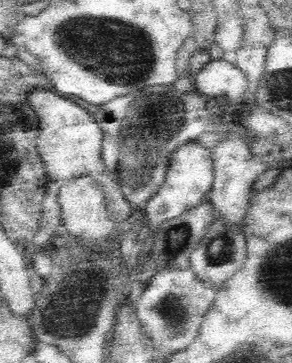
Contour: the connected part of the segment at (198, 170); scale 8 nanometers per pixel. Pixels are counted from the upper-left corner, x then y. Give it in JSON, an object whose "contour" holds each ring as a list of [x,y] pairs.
{"contour":[[[189,141],[189,143],[181,145],[175,153],[171,153],[171,157],[169,157],[169,169],[167,169],[163,185],[143,205],[143,211],[149,217],[151,229],[159,231],[159,225],[163,225],[163,223],[167,223],[171,219],[177,219],[185,211],[191,211],[193,207],[197,207],[201,203],[201,199],[205,195],[209,195],[209,191],[213,187],[213,181],[215,181],[215,169],[213,169],[211,153],[213,153],[211,149],[203,147],[197,141]]]}

